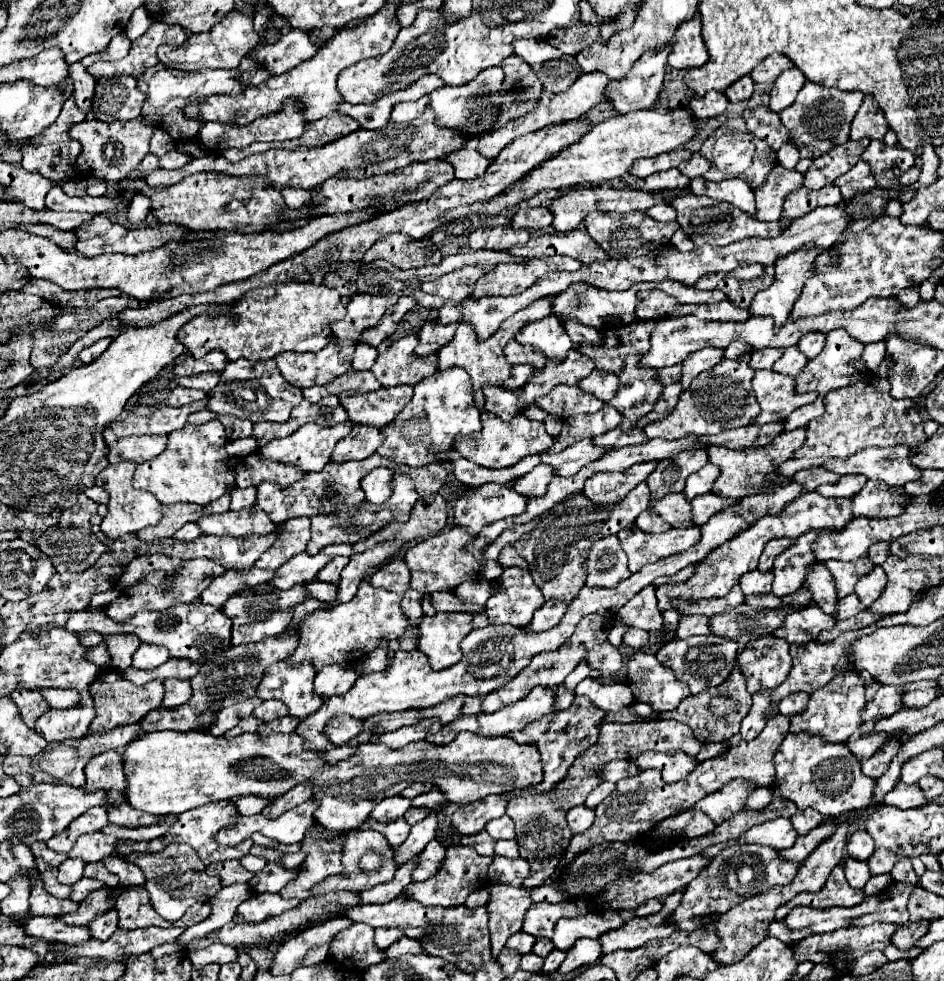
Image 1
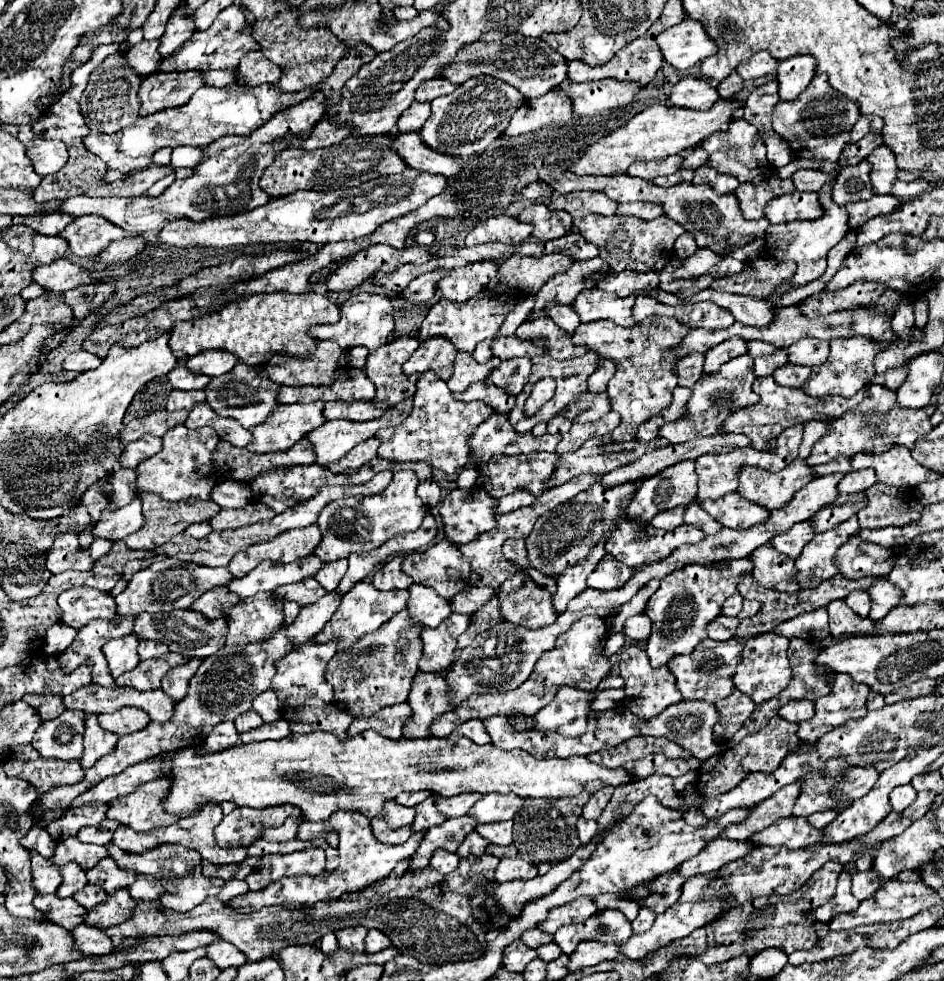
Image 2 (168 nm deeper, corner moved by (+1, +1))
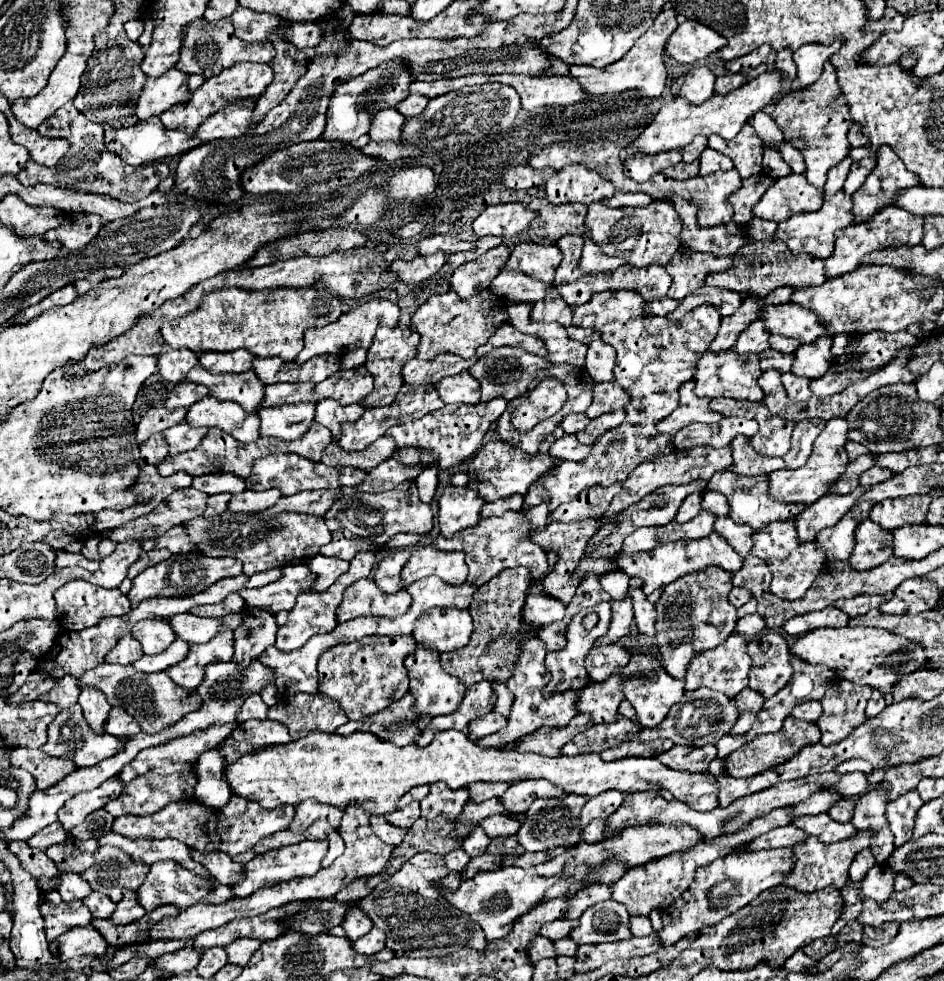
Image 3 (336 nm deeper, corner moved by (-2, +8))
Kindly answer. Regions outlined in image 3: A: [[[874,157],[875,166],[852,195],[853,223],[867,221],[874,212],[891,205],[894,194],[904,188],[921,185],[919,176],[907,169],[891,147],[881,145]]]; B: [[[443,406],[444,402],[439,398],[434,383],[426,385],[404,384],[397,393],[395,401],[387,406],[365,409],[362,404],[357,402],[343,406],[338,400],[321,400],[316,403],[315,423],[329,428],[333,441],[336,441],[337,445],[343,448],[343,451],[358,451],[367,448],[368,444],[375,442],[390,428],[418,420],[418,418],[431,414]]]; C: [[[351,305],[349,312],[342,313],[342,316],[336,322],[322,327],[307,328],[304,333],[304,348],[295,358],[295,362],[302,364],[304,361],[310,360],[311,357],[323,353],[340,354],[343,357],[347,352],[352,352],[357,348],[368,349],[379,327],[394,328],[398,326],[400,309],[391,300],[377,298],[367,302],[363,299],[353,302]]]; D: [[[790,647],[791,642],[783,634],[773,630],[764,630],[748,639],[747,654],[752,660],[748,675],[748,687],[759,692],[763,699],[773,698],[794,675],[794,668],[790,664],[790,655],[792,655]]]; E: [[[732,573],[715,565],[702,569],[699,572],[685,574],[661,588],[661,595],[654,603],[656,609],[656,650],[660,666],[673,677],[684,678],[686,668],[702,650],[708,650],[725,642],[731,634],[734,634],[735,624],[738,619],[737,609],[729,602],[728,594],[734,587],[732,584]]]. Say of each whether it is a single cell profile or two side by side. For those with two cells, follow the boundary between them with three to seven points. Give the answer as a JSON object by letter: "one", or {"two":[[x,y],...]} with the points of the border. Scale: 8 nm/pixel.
{"A":"one","B":{"two":[[366,409],[358,418],[344,422],[339,427],[336,441]]},"C":"one","D":"one","E":"one"}

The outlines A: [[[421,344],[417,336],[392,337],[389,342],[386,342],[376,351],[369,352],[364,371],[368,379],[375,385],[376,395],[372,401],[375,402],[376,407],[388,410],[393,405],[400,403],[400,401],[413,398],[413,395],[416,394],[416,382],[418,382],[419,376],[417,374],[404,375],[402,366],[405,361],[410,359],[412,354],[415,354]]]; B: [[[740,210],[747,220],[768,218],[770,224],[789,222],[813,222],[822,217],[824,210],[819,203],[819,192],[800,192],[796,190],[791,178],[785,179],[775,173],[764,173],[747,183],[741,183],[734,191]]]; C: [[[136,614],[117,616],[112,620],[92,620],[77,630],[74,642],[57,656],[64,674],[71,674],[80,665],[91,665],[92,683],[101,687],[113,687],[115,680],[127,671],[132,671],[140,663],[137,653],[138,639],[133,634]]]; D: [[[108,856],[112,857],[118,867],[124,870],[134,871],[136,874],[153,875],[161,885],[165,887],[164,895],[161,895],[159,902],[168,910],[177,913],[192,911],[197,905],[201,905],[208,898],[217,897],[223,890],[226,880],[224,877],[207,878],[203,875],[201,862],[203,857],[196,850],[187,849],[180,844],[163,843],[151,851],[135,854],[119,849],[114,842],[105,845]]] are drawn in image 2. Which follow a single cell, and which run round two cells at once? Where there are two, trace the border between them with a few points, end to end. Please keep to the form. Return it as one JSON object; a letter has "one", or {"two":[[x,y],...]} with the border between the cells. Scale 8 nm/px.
{"A":"one","B":{"two":[[795,190],[775,196],[763,208],[765,217]]},"C":{"two":[[132,634],[110,638],[102,646],[101,651],[107,662],[109,673],[115,679]]},"D":"one"}

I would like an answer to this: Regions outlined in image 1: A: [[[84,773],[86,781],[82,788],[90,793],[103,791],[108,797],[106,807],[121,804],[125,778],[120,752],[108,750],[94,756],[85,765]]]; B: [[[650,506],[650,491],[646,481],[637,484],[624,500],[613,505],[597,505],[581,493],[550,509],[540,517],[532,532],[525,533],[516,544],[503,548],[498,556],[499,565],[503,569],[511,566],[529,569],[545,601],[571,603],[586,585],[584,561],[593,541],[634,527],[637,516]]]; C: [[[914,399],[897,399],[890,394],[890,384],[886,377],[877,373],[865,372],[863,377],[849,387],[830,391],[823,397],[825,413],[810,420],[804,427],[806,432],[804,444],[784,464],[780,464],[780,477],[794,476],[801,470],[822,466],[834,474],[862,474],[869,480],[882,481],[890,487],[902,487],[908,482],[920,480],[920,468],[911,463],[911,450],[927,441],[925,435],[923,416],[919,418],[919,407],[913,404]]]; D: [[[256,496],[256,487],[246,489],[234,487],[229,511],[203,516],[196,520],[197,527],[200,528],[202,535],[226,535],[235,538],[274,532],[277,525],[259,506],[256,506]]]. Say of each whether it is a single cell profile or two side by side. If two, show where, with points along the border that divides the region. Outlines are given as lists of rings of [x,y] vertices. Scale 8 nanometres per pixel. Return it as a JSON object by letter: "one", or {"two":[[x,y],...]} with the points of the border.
{"A":"one","B":{"two":[[514,545],[514,549],[527,563],[528,568]]},"C":{"two":[[911,449],[904,443],[865,447],[843,458],[827,458],[822,465]]},"D":{"two":[[255,505],[240,510],[230,510]]}}

